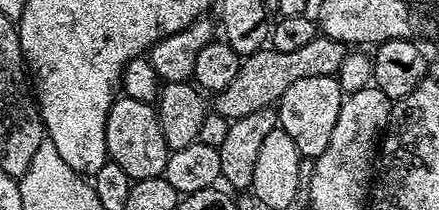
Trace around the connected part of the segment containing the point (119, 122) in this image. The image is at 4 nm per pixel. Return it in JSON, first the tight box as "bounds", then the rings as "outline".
{"bounds":[105,95,171,180],"outline":[[[126,95],[114,100],[107,114],[105,141],[109,151],[108,159],[123,166],[130,180],[155,178],[164,173],[171,149],[163,138],[163,130],[159,126],[157,109],[154,105],[135,102],[135,98]]]}

